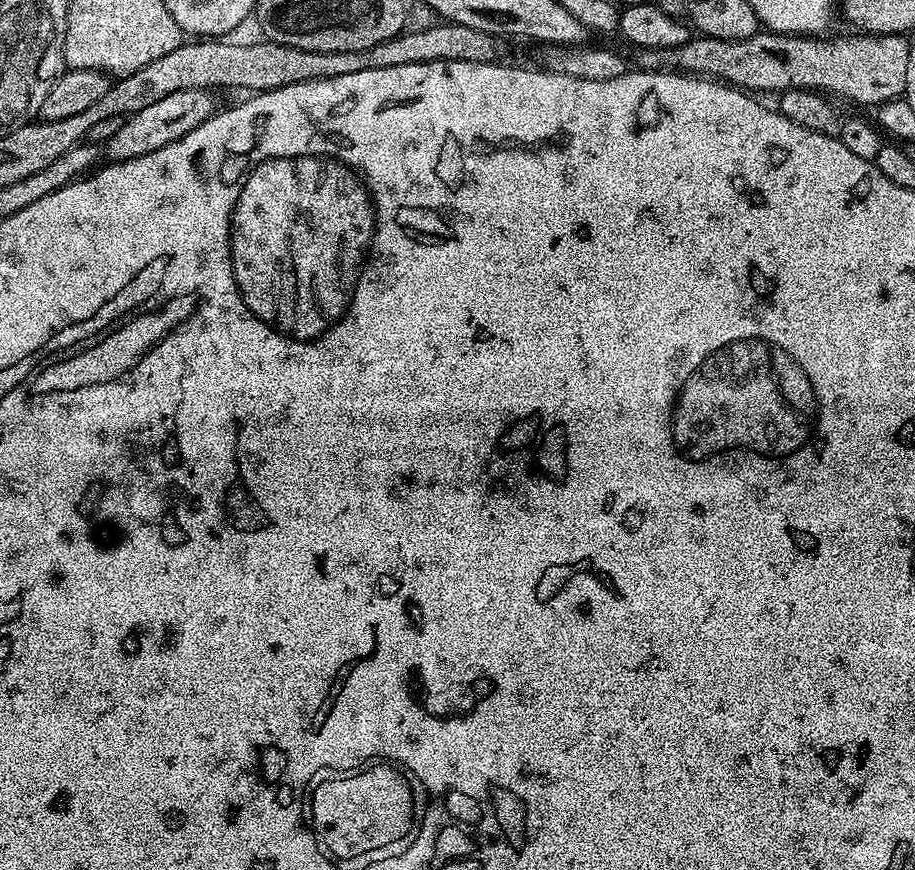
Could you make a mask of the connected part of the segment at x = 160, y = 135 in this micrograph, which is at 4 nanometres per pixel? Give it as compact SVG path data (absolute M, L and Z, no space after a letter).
M207 88L178 90L178 94L166 94L166 98L146 106L146 110L135 112L133 116L125 119L122 130L118 130L118 134L114 134L111 140L107 141L107 159L112 162L129 160L142 154L150 154L154 150L162 150L162 146L170 146L170 142L190 134L190 130L216 115L218 105L212 96L215 95Z

